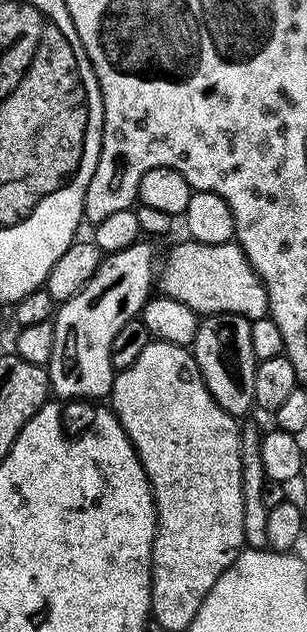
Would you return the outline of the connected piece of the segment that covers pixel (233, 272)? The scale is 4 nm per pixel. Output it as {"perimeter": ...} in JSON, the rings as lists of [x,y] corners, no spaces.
{"perimeter":[[[183,241],[169,252],[168,259],[165,262],[163,259],[159,267],[158,290],[163,297],[186,304],[186,308],[198,316],[237,314],[251,320],[268,314],[266,288],[235,241],[226,244]]]}

